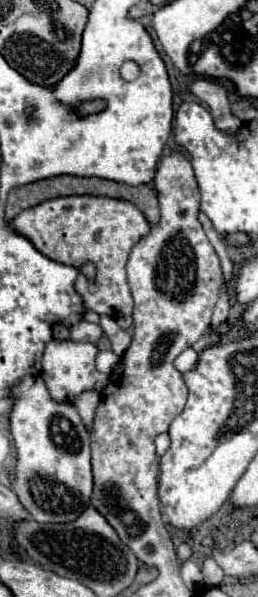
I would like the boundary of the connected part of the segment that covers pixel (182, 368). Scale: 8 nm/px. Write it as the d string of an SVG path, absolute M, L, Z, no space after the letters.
M187 348L177 360L175 360L175 368L179 370L179 372L189 372L195 364L197 364L197 352L193 350L193 348Z

